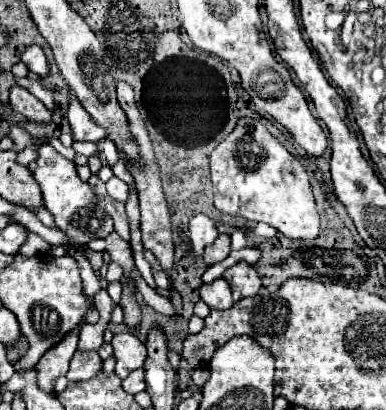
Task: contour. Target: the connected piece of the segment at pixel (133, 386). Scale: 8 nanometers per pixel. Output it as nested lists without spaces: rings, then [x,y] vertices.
[[[137,368],[131,376],[127,376],[127,380],[123,380],[123,388],[131,394],[143,392],[145,390],[145,370]]]

